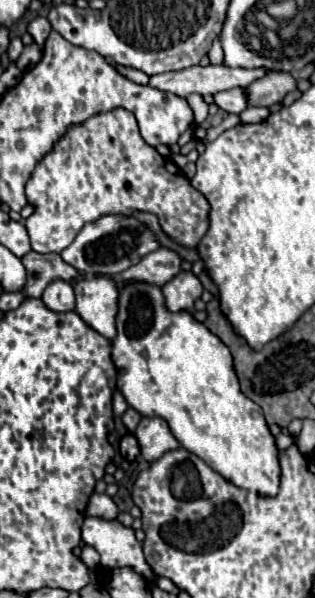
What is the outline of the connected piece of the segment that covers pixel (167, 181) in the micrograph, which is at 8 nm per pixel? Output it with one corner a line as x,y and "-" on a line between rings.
110,110
108,114
96,114
80,126
72,126
60,142
56,142
52,154
46,154
36,166
32,178
26,184
28,202
36,212
26,220
26,230
30,234
32,250
38,254
62,252
72,244
76,234
84,224
104,216
104,214
132,214
134,210
154,212
160,220
162,230
172,236
182,246
198,246
210,226
210,204
208,200
190,186
182,170
172,164
170,158
162,158
152,146
148,146
138,132
136,118
128,110

